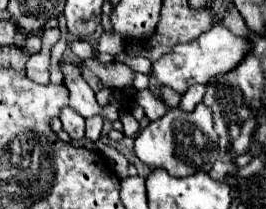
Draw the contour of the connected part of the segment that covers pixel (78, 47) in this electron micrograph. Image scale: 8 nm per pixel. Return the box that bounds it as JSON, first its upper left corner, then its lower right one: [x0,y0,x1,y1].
[70,40,97,60]

